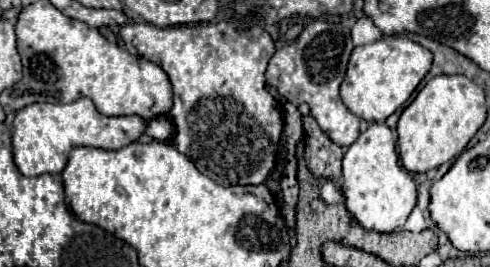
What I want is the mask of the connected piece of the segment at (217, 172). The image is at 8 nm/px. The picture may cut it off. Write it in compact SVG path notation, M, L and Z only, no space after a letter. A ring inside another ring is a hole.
M222 20L208 26L158 28L142 22L124 26L120 36L132 56L158 64L170 76L174 88L174 106L170 110L176 126L174 146L186 154L202 174L222 186L262 184L274 168L284 128L282 106L266 88L266 66L274 54L274 42L262 24L256 20Z

